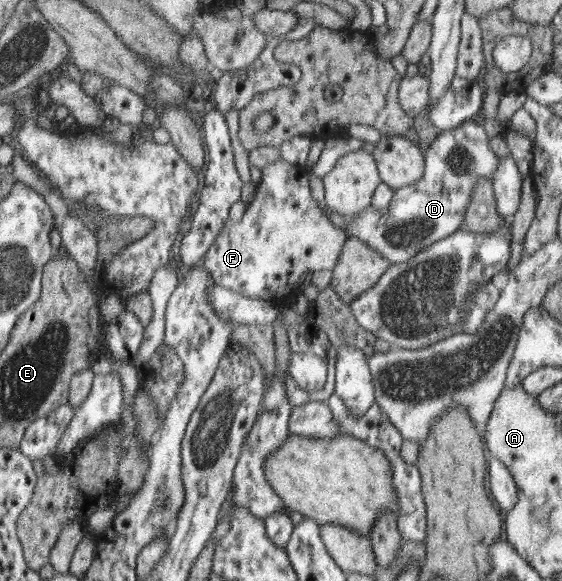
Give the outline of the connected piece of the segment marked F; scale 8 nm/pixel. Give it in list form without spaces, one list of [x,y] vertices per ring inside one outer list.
[[[281,159],[267,164],[261,170],[256,197],[246,206],[239,222],[228,219],[215,243],[205,254],[203,267],[212,275],[214,283],[231,289],[245,297],[257,298],[275,305],[294,302],[299,295],[299,278],[305,272],[331,271],[347,241],[346,232],[330,221],[314,201],[309,187],[310,171],[304,165],[290,164]]]

